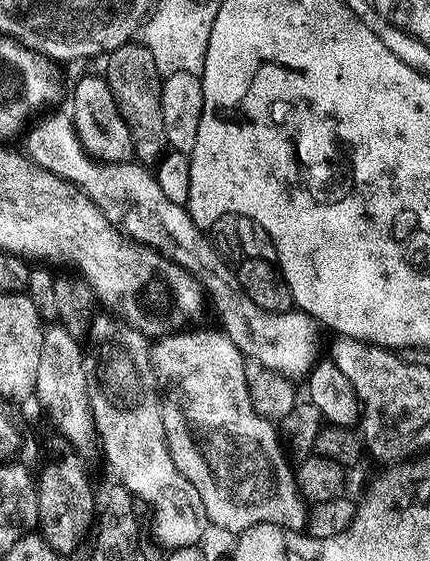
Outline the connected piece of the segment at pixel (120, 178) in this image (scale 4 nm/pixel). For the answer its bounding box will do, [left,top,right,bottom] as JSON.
[25,113,320,379]

